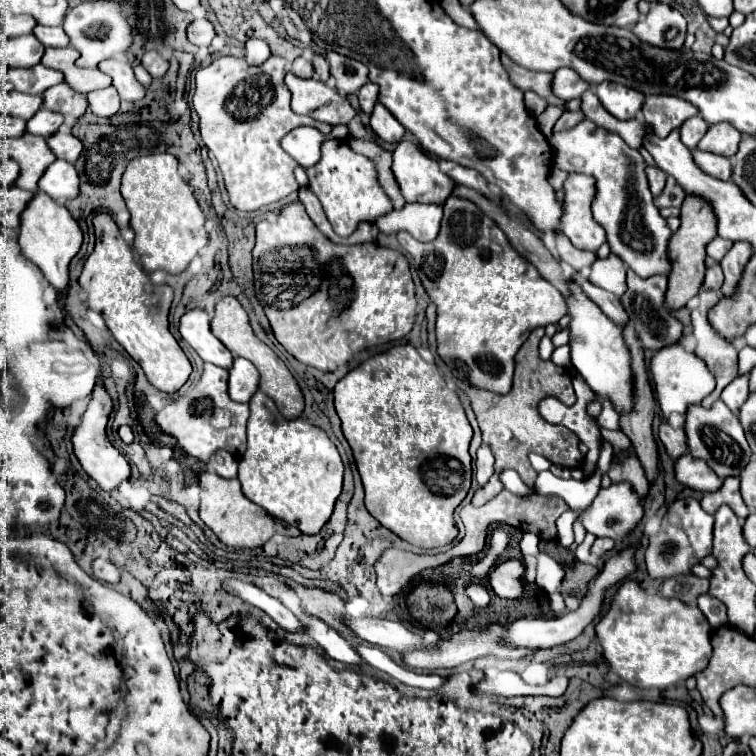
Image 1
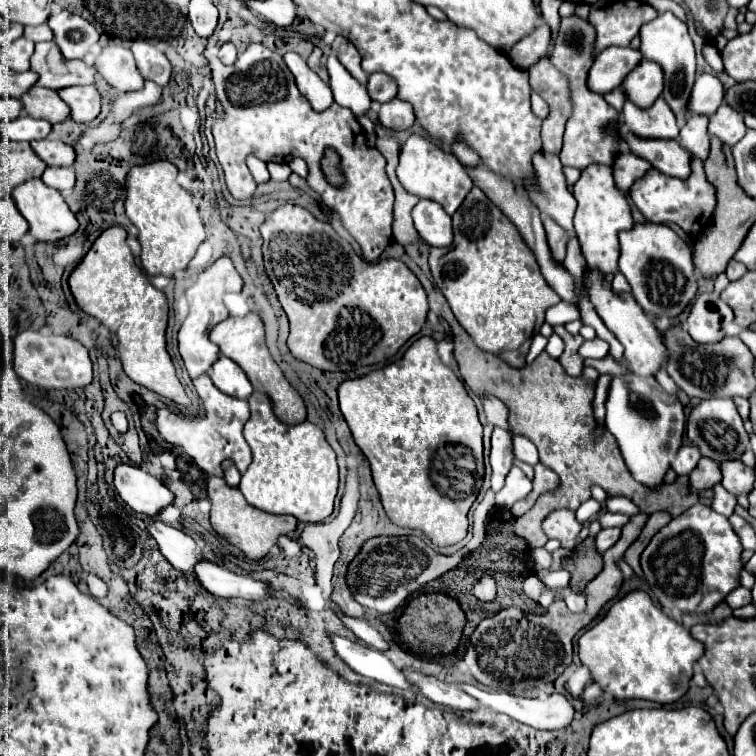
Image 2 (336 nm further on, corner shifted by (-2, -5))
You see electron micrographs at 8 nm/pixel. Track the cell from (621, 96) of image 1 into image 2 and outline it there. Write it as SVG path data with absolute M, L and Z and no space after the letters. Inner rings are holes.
M642 60L624 80L620 86L626 94L626 100L636 104L638 108L650 108L662 92L662 72L660 66L652 64L650 60Z

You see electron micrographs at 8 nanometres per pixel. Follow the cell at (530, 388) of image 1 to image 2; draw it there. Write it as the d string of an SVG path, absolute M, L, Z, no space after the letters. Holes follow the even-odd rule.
M424 274L418 276L418 280L422 282L428 294L430 310L442 320L446 320L454 332L454 358L458 362L462 382L470 386L476 394L488 392L502 400L510 410L508 422L512 430L530 438L540 452L540 462L560 476L561 484L558 489L540 496L530 512L515 519L513 532L518 538L524 538L528 542L530 550L544 546L548 540L540 528L542 516L546 516L548 510L556 508L576 510L584 500L590 498L592 484L602 486L610 496L620 494L630 498L646 514L668 510L674 518L694 506L700 496L712 498L712 490L704 490L698 496L688 494L688 476L678 476L672 484L662 484L660 488L648 488L632 478L630 470L626 468L626 462L622 460L620 448L616 446L616 438L608 430L602 434L602 438L592 438L592 430L596 428L596 420L592 414L592 398L594 384L598 380L598 372L594 368L584 368L584 374L580 378L572 378L564 372L560 362L550 358L546 352L542 352L532 364L526 364L524 368L510 368L498 356L480 350L472 342L466 330L456 322L442 292L434 292L438 288Z

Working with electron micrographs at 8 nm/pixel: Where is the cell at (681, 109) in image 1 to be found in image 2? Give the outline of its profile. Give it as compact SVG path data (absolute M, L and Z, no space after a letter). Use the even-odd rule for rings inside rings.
M702 74L696 78L692 86L690 100L688 100L688 112L712 116L722 104L722 100L724 100L724 88L720 80L712 74Z

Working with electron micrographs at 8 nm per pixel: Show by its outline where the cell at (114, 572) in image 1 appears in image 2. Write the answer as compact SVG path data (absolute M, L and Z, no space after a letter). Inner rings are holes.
M88 574L88 576L86 576L86 582L88 582L90 594L92 594L94 598L104 598L104 596L106 596L108 586L106 586L106 582L104 582L102 578L98 578L96 574Z

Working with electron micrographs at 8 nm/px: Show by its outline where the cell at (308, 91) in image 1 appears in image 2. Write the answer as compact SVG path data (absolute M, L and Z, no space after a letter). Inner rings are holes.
M288 52L284 54L284 60L286 60L286 66L290 68L290 72L294 74L296 78L296 84L298 84L298 90L302 92L302 96L310 102L312 110L316 112L322 112L326 108L332 106L334 98L332 98L332 92L330 88L318 78L316 72L312 72L308 68L308 64L294 52Z

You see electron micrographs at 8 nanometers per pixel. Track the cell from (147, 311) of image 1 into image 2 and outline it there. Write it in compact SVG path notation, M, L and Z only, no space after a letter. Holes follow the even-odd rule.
M112 226L102 236L98 236L90 252L70 274L68 284L76 304L100 324L110 328L112 344L118 350L126 376L182 408L192 408L192 400L178 382L174 364L166 350L168 300L164 292L154 288L150 278L136 266L126 244L126 230Z

